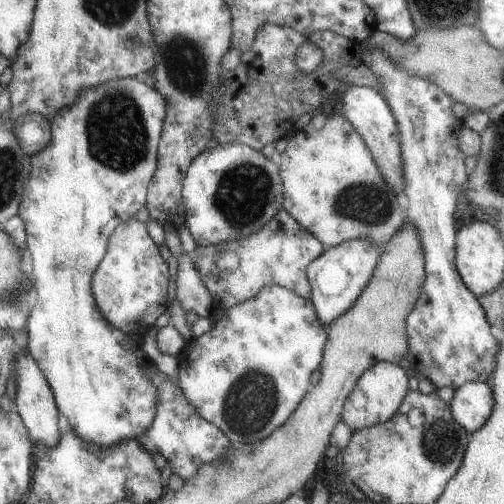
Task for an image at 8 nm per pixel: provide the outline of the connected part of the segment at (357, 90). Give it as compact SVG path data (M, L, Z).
M350 85L343 93L343 115L364 139L380 174L385 178L386 184L397 195L402 195L404 183L402 182L398 127L387 100L379 90L365 85Z

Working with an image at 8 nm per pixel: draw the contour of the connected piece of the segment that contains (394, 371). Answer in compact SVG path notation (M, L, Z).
M377 362L356 381L344 403L341 420L350 426L352 432L386 422L399 409L408 391L408 376L398 363Z

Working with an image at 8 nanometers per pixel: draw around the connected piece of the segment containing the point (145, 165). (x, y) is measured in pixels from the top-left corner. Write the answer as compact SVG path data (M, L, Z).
M136 77L115 78L81 90L73 105L63 106L56 114L48 118L49 129L51 130L50 142L37 153L28 155L31 163L31 174L25 182L21 196L22 200L17 212L17 215L20 216L25 224L28 258L33 266L30 272L30 280L34 290L37 292L35 306L31 309L25 326L25 330L28 333L27 351L38 363L48 386L51 388L58 407L62 430L66 430L66 428L73 430L80 438L83 438L83 441L91 442L101 447L114 446L126 439L136 439L140 434L146 432L154 418L158 398L153 382L145 375L145 370L148 367L154 368L152 358L147 356L141 349L138 336L127 335L125 332L114 328L103 318L94 295L91 293L91 280L98 263L104 258L110 235L114 232L114 229L125 220L132 218L146 204L148 185L157 167L157 148L162 132L166 105L164 97L154 87L147 86L144 82L137 80Z

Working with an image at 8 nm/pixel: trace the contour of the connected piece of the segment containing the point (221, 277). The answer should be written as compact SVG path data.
M282 207L268 224L257 233L249 237L226 241L218 245L197 247L197 262L194 263L199 272L202 282L211 292L215 300L216 314L226 308L234 306L239 302L256 297L265 286L281 286L283 289L291 290L302 298L309 299L311 284L305 273L306 267L316 260L325 251L325 246L310 232L304 229L288 214Z

